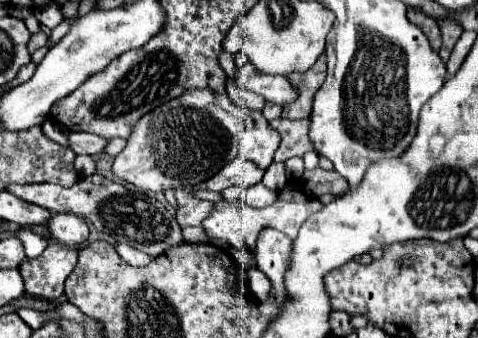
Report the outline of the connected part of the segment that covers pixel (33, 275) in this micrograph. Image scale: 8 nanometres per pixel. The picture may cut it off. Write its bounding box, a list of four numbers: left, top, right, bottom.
[18,239,78,299]

